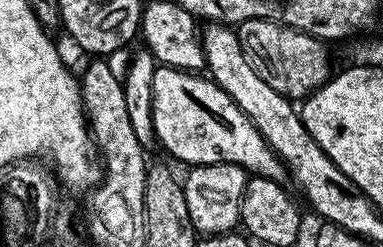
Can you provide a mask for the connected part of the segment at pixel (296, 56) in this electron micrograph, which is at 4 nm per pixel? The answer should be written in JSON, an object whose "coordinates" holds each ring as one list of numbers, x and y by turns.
{"coordinates":[[266,17,248,19,236,27,240,47,252,63,252,71,268,83,278,93,291,99,305,99,325,85,332,76,330,53,327,42,295,29,293,25,283,25,281,20,270,21]]}

